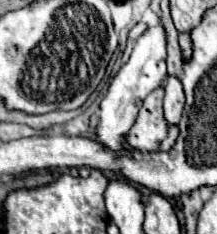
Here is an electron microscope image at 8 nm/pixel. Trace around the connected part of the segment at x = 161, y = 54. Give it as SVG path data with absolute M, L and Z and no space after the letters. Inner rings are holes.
M163 26L149 28L141 38L137 38L137 46L129 58L129 62L117 72L113 78L107 96L101 100L101 122L97 128L97 140L113 150L123 148L125 134L133 126L137 112L149 92L155 88L163 86L165 76L167 76L167 66L165 66L165 56L167 56L167 42L165 42L165 32Z

